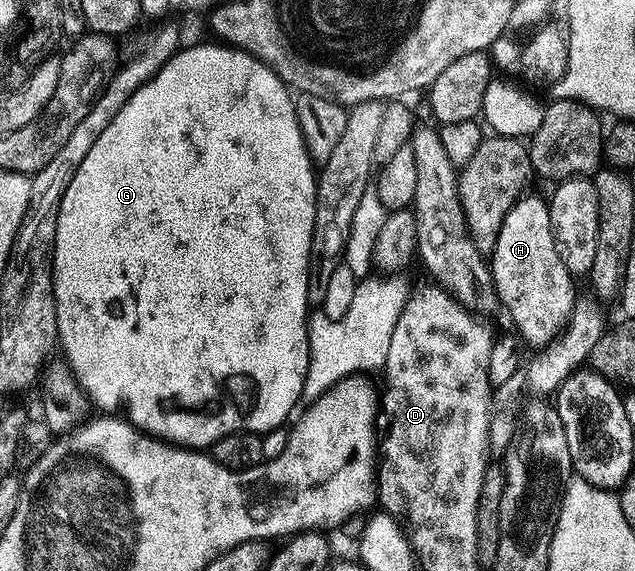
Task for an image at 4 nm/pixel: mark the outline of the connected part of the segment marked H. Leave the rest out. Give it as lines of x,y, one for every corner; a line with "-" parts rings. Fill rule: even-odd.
521,195
514,203
514,207
510,207
506,219
502,219
502,231
498,231
498,243
490,255
490,268
503,312
506,311
512,316
512,321
516,324
515,330
529,346
532,344
543,347
555,341
567,325
578,290
572,286
573,274
566,271
556,250
556,236
550,223
547,200
543,196
541,198
528,196

